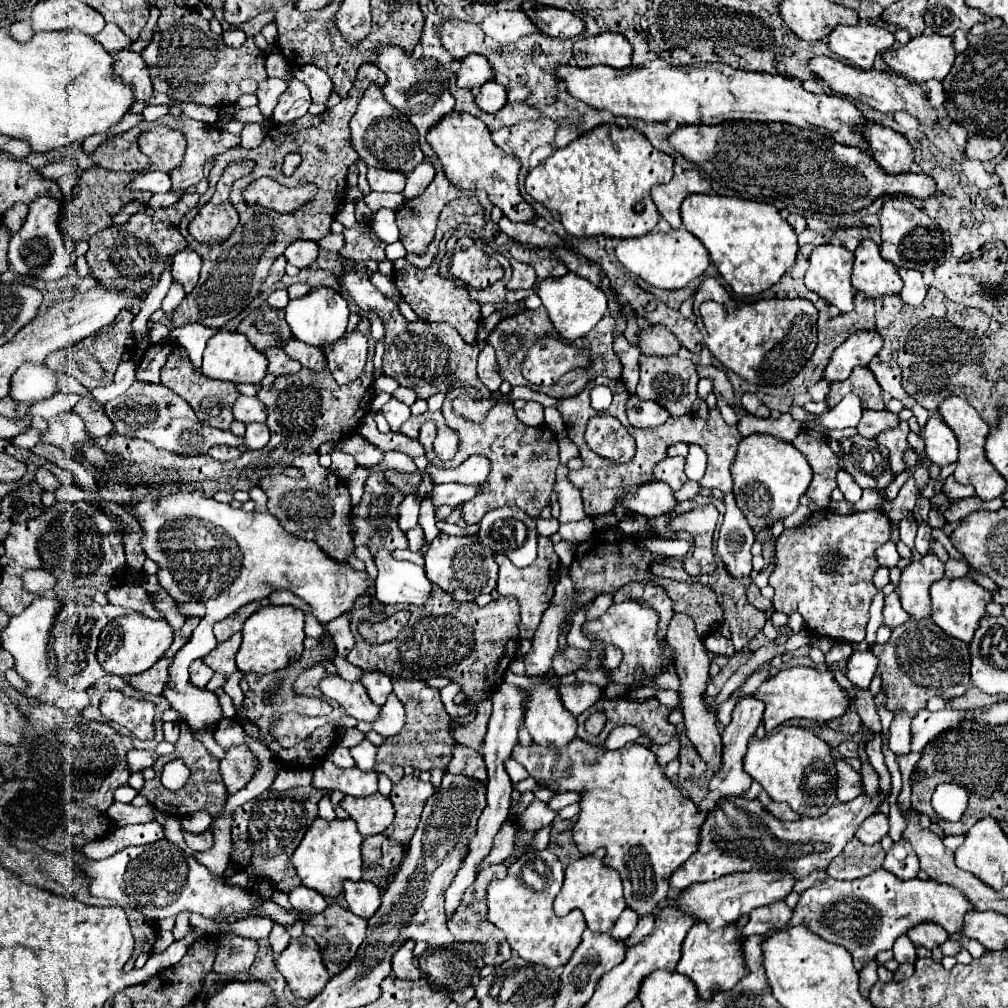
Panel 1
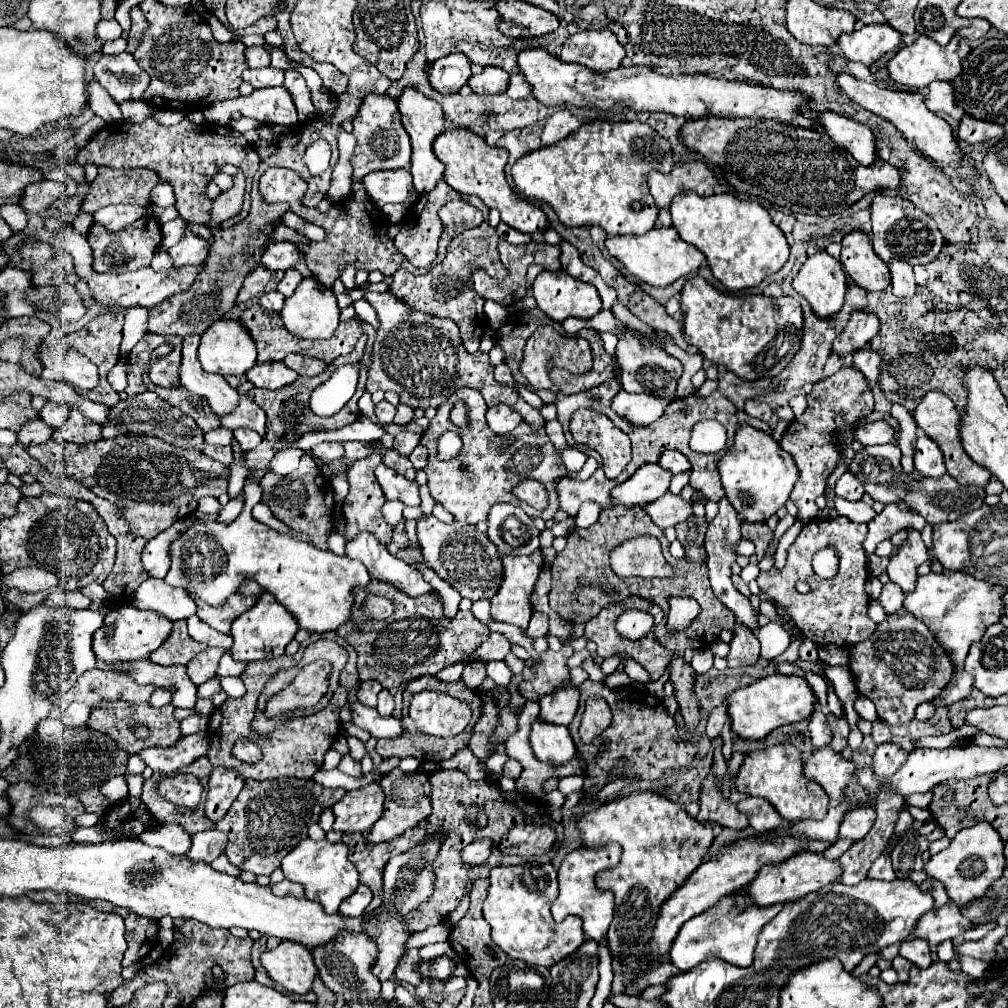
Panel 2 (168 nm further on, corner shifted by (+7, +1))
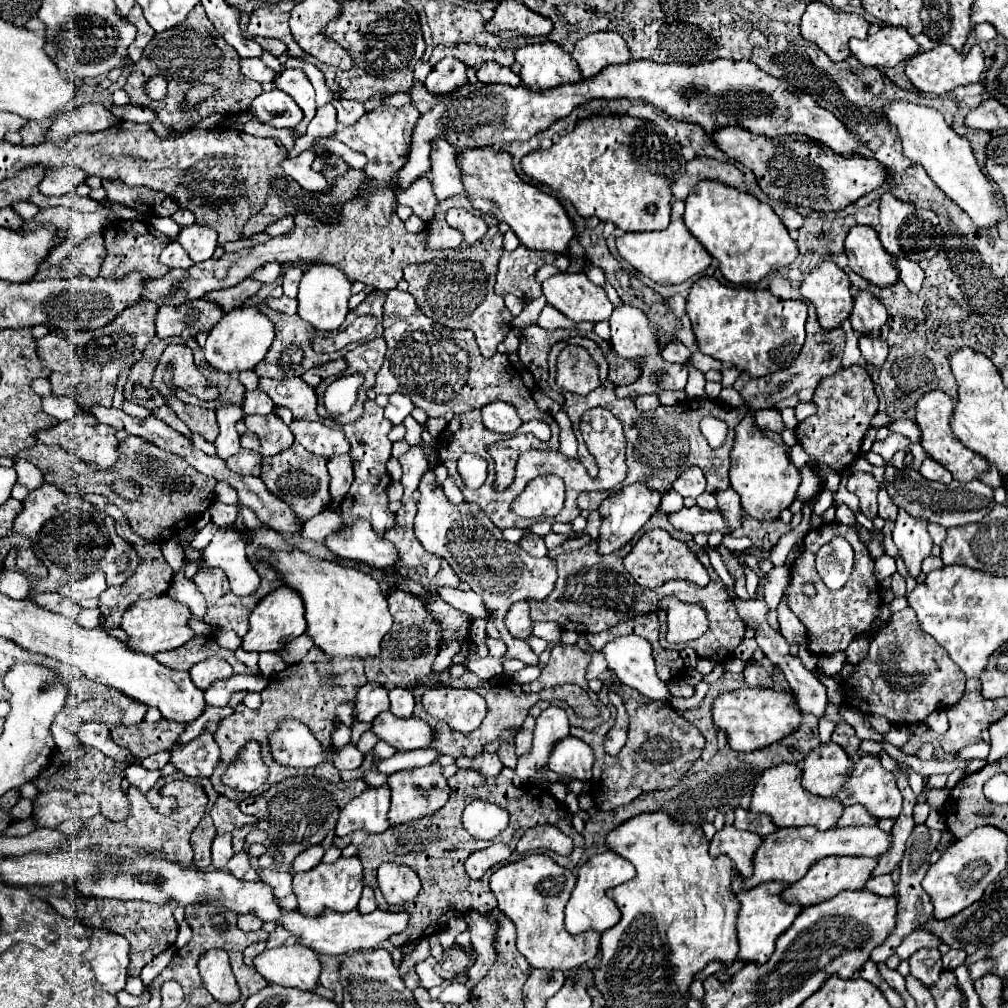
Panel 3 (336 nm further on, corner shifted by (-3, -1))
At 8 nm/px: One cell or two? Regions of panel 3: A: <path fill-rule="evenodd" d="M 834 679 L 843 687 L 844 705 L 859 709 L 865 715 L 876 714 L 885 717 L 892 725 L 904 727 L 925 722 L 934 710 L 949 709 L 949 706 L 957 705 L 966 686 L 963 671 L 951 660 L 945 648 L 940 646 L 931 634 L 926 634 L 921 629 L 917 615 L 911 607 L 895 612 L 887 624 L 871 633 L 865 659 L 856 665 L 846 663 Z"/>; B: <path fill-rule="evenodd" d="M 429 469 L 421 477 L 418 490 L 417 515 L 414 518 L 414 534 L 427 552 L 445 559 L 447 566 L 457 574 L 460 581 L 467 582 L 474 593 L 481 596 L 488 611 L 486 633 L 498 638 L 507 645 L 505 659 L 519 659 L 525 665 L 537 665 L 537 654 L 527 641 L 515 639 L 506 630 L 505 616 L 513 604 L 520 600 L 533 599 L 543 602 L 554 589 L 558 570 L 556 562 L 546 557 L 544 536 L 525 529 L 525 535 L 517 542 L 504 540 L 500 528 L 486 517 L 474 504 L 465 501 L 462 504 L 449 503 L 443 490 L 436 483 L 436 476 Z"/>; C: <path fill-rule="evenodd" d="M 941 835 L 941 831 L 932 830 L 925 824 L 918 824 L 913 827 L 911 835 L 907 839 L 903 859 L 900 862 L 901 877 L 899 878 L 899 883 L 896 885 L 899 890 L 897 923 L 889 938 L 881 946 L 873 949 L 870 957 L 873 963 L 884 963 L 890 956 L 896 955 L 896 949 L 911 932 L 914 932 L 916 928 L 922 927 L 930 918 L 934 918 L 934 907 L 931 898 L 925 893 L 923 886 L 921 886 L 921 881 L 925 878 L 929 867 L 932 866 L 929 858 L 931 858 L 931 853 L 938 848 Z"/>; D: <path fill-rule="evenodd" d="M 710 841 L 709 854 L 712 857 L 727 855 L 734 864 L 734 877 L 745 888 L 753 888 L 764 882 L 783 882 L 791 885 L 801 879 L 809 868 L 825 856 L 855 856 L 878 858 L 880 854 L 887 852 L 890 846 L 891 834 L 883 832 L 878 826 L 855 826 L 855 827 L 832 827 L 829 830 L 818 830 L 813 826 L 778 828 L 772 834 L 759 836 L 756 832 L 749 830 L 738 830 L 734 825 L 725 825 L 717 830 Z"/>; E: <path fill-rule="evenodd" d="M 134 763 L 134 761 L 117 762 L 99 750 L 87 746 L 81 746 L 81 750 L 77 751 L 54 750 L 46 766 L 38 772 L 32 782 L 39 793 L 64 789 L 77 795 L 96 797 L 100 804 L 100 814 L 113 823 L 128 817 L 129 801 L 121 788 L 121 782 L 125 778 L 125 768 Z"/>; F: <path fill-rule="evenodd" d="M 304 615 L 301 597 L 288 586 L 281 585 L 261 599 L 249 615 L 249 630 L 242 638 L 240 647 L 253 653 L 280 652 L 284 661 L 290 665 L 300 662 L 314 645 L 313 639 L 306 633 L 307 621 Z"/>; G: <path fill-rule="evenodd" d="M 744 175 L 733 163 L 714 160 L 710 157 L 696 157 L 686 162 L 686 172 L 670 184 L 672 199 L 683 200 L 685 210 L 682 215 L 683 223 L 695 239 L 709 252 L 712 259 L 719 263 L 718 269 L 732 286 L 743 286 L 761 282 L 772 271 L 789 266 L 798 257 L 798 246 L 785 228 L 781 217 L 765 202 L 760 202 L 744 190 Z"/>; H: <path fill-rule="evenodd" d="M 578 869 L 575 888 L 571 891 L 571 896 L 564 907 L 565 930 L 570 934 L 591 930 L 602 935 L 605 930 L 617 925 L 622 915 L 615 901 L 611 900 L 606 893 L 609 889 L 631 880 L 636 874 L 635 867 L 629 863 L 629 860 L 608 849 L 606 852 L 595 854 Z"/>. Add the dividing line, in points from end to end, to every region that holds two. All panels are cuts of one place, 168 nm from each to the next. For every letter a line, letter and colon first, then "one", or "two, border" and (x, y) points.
A: one
B: two, border (516, 544), (533, 556), (545, 557)
C: one
D: two, border (762, 837), (751, 859), (752, 871), (750, 874), (743, 876), (734, 869)
E: one
F: two, border (306, 633), (295, 637), (279, 651)
G: two, border (742, 190), (715, 179), (702, 179), (690, 190), (684, 201)
H: one

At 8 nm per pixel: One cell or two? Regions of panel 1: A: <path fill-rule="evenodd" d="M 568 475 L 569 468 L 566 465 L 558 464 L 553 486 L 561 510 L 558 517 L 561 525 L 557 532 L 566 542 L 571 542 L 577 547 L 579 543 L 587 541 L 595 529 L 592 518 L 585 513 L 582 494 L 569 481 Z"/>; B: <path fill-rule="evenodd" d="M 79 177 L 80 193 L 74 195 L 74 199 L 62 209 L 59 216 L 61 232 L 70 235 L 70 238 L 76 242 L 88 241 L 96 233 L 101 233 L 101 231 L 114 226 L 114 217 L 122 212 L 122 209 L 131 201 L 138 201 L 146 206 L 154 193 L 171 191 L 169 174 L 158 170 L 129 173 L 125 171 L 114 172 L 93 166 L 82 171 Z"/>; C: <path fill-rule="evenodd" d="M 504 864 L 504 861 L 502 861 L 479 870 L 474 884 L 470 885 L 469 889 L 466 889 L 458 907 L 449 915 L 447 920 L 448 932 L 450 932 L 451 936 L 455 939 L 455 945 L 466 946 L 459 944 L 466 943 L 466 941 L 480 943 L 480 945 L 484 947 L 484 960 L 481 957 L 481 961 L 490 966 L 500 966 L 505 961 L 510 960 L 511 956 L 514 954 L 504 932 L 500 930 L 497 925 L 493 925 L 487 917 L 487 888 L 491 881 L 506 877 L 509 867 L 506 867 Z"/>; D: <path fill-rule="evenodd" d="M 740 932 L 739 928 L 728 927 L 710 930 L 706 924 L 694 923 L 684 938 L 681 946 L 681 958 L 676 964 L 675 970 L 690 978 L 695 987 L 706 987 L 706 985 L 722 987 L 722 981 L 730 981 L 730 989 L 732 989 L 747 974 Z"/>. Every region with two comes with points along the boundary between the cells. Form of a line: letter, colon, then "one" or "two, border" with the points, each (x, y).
A: two, border (587, 517), (585, 516), (577, 521), (572, 520), (560, 523)
B: two, border (139, 173), (126, 186), (133, 191), (146, 190), (153, 193)
C: one
D: one

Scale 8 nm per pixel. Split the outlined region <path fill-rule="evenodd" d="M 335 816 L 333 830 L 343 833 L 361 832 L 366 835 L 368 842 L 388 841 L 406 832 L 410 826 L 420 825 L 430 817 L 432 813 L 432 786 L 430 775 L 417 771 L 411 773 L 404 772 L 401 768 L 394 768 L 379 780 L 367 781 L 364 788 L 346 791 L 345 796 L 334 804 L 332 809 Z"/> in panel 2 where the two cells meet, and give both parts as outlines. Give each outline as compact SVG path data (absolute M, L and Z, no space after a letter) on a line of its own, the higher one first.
M394 768L391 772L385 774L378 783L381 785L383 793L385 793L383 815L373 824L371 830L365 834L368 842L376 843L378 841L388 841L396 838L396 836L400 836L400 834L406 832L410 826L423 824L430 817L432 813L432 786L430 783L430 775L420 770L413 772L413 774L408 774L401 770L401 768Z
M367 781L364 788L346 791L345 796L334 804L333 830L343 833L368 833L383 815L385 793L378 782Z

